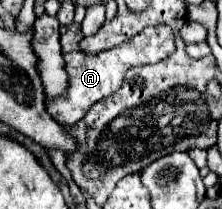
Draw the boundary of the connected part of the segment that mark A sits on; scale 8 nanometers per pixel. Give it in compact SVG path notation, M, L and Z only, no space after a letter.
M72 23L64 27L66 29L60 29L60 43L62 43L62 55L66 59L66 69L70 71L70 91L62 95L62 99L52 99L50 103L46 103L50 115L62 125L74 125L76 119L80 119L82 113L86 113L96 103L96 99L102 99L114 93L120 87L128 67L158 63L174 51L174 35L170 27L158 25L158 27L146 27L146 31L138 33L134 39L130 39L130 43L124 43L122 47L104 51L96 57L86 57L82 55L82 51L78 51L78 41L82 39L80 23Z

